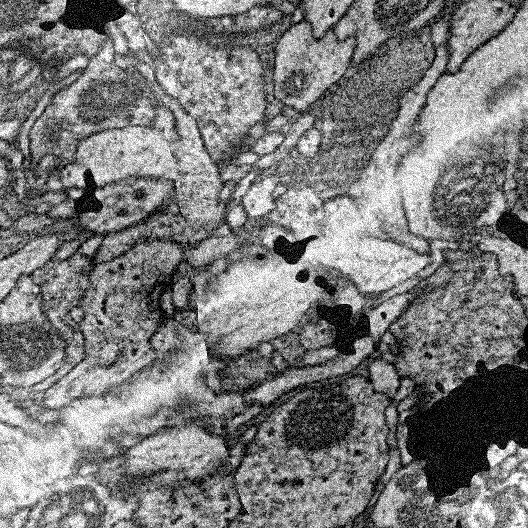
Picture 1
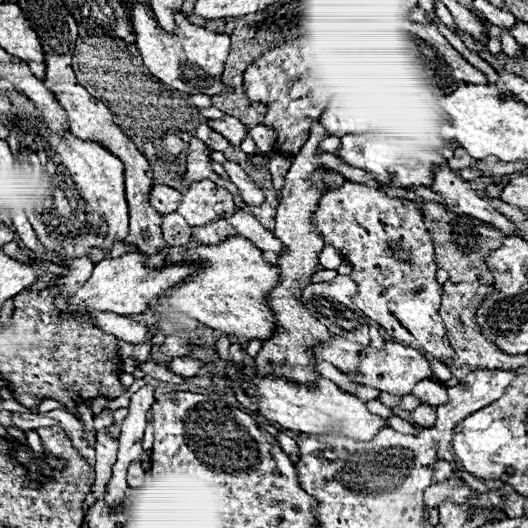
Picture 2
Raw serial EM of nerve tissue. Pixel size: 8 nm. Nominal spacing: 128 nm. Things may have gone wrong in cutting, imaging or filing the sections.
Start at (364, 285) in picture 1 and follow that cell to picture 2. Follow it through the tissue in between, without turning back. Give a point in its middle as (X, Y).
(123, 285)

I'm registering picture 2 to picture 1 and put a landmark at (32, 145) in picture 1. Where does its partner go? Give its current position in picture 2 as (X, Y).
(495, 124)

